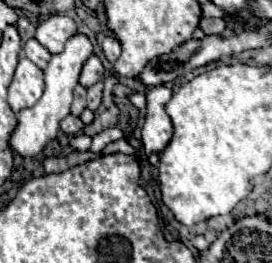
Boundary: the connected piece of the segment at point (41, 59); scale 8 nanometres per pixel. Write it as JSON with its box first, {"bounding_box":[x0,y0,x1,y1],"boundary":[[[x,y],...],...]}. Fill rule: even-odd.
{"bounding_box":[23,38,51,68],"boundary":[[[35,38],[27,40],[27,44],[25,44],[25,48],[23,48],[23,54],[25,54],[31,62],[35,62],[39,68],[45,68],[47,62],[49,62],[49,58],[51,58],[49,50],[47,50],[45,46],[41,46]]]}

